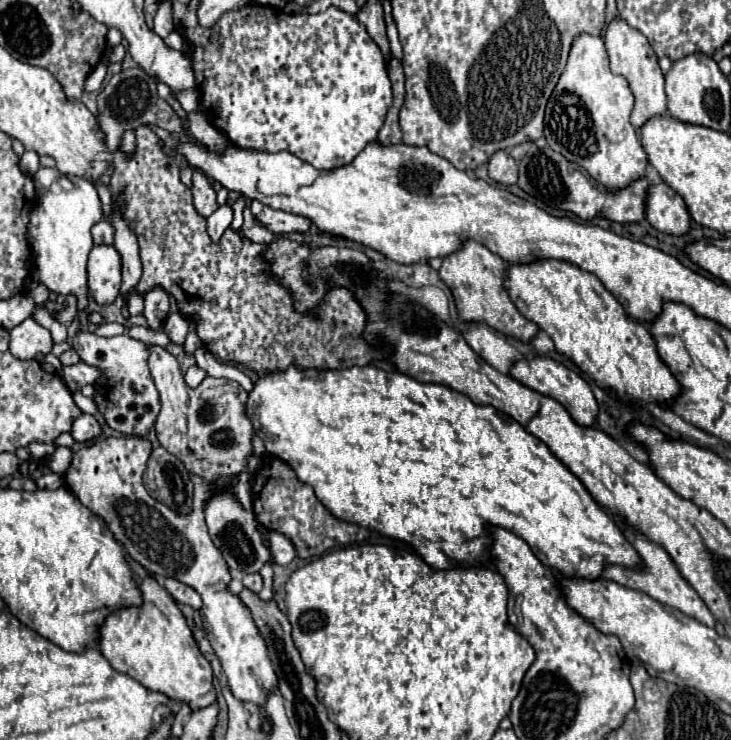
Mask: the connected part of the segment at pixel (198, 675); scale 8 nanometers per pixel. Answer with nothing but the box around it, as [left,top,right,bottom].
[97,577,217,711]

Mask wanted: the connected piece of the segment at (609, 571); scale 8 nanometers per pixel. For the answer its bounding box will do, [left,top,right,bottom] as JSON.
[603,517,715,627]

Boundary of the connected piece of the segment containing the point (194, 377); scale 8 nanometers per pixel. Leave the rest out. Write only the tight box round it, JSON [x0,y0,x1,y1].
[185,365,207,389]

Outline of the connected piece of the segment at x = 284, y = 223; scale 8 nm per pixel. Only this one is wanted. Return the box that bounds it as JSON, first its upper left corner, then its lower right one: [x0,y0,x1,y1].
[251,201,311,235]

